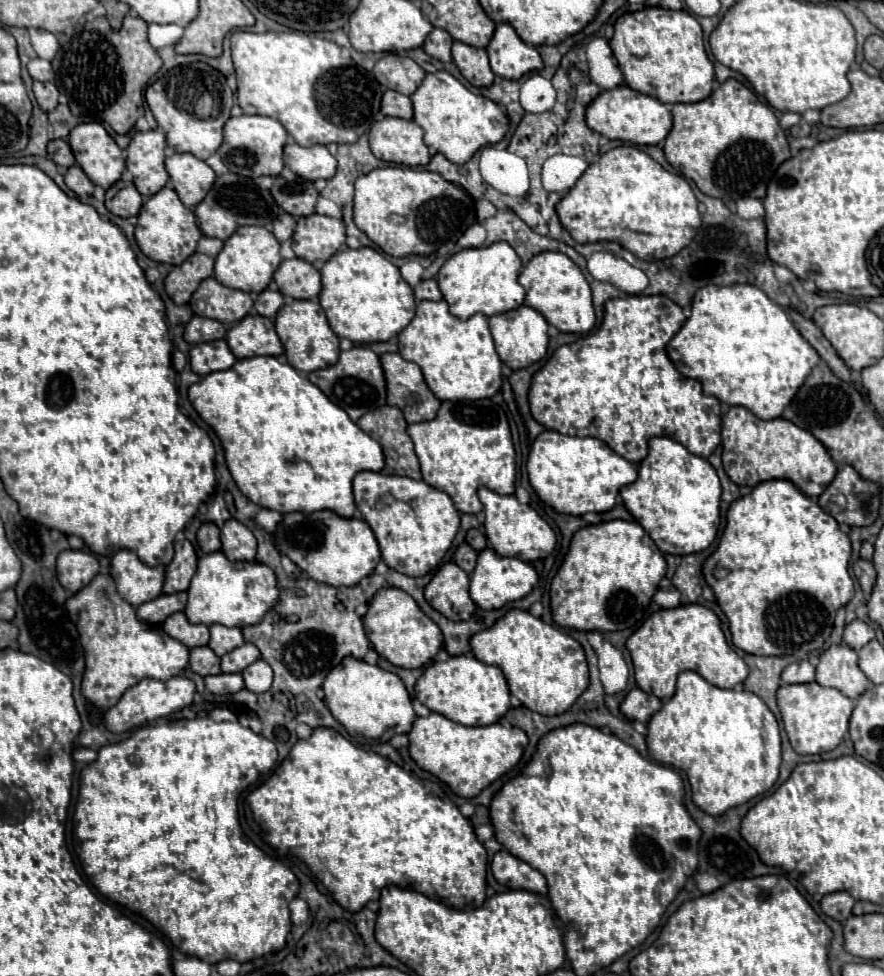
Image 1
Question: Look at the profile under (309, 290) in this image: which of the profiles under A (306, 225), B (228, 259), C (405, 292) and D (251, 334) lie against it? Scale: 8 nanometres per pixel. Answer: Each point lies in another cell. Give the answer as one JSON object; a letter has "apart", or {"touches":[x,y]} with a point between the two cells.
{"A":{"touches":[305,260]},"B":{"touches":[274,271]},"C":{"touches":[320,281]},"D":"apart"}

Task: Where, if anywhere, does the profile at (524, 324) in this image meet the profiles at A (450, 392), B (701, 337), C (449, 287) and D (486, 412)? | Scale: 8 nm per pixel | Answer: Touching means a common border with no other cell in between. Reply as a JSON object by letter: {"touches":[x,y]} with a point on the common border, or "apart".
{"A":{"touches":[494,344]},"B":"apart","C":{"touches":[506,311]},"D":"apart"}

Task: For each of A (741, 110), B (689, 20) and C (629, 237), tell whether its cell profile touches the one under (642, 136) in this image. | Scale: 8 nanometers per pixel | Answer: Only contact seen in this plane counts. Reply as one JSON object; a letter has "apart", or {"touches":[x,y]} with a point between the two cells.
{"A":{"touches":[671,127]},"B":{"touches":[647,94]},"C":{"touches":[632,144]}}

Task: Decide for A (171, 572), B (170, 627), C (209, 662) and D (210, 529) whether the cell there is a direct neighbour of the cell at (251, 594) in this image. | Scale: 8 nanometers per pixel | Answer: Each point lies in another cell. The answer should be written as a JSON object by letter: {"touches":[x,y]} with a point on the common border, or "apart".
{"A":{"touches":[194,574]},"B":{"touches":[192,622]},"C":"apart","D":{"touches":[210,552]}}

